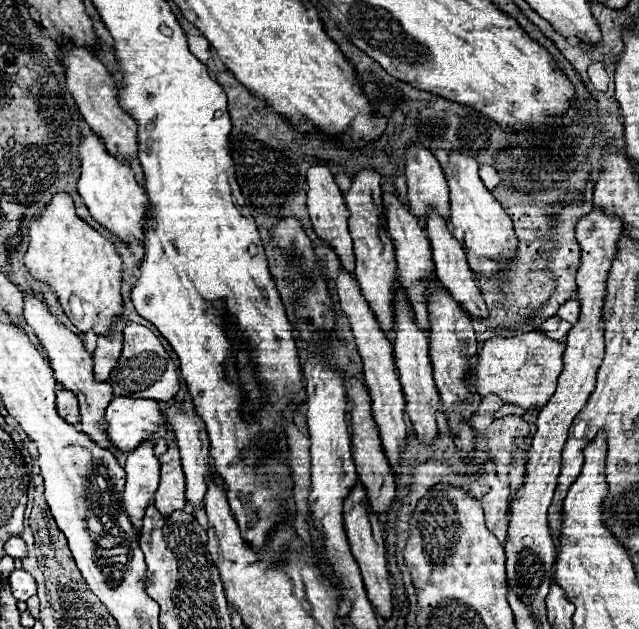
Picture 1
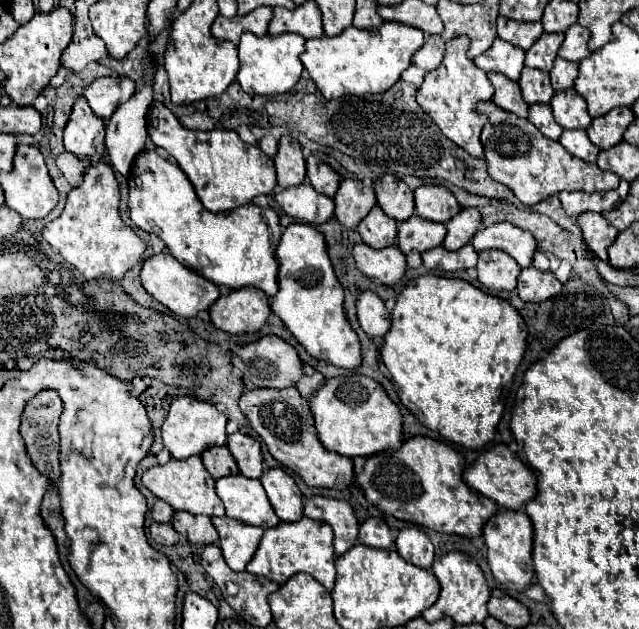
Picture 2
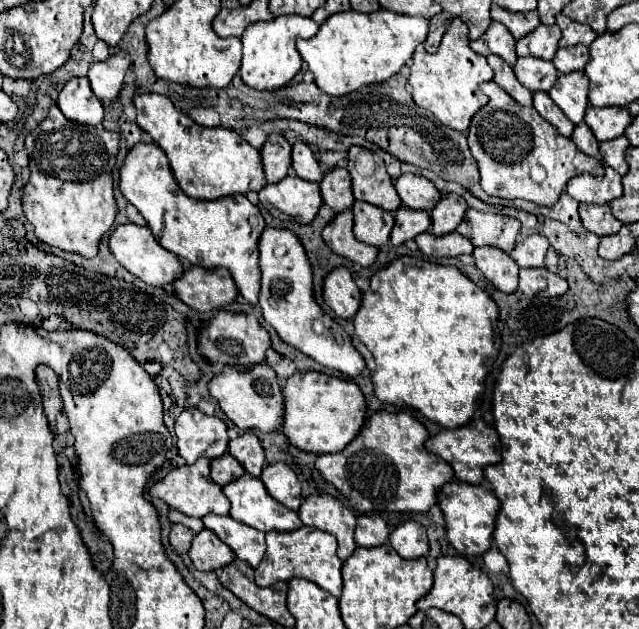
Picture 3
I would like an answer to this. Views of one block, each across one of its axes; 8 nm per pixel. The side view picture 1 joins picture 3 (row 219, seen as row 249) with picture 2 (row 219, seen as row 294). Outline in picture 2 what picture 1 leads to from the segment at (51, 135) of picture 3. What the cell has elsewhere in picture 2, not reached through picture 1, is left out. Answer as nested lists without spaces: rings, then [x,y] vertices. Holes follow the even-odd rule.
[[[100,160],[96,166],[90,166],[86,170],[82,186],[74,188],[68,194],[66,208],[60,218],[50,222],[42,230],[44,240],[88,280],[120,280],[140,262],[146,250],[144,240],[122,222],[118,202],[120,190],[114,178],[114,170],[104,160]]]

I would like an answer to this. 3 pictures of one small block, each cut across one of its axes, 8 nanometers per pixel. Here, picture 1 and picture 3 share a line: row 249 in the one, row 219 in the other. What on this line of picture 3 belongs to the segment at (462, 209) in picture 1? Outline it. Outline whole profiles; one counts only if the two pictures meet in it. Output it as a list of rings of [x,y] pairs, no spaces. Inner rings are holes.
[[[468,208],[456,232],[466,236],[474,246],[496,246],[504,252],[512,252],[516,234],[520,232],[520,222],[502,214],[484,214]]]

